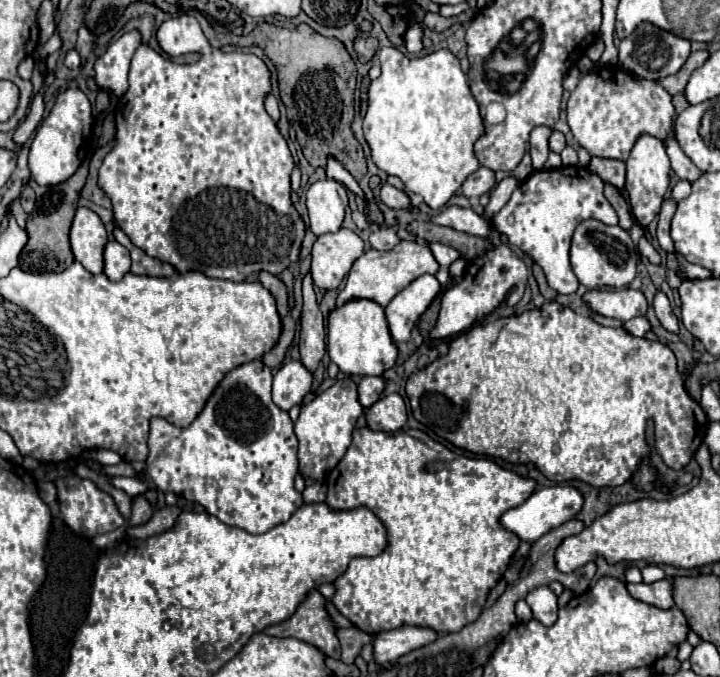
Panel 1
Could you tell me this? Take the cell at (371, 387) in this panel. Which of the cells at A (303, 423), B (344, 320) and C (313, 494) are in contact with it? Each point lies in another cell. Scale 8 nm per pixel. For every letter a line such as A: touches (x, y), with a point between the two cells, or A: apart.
A: touches (357, 398)
B: touches (372, 376)
C: apart

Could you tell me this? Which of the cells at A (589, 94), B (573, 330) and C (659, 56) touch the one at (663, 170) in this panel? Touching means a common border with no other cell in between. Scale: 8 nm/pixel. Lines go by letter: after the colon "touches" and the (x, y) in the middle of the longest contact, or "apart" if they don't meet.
A: touches (657, 138)
B: apart
C: apart

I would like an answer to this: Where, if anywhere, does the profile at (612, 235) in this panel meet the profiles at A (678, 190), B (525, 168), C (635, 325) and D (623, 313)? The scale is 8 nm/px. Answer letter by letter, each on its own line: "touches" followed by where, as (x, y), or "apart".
A: apart
B: apart
C: apart
D: touches (609, 287)

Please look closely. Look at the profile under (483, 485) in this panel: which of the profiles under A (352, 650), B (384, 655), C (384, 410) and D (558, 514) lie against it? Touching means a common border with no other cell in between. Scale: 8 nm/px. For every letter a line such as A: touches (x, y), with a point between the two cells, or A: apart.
A: touches (362, 630)
B: touches (408, 625)
C: touches (385, 431)
D: touches (510, 508)

